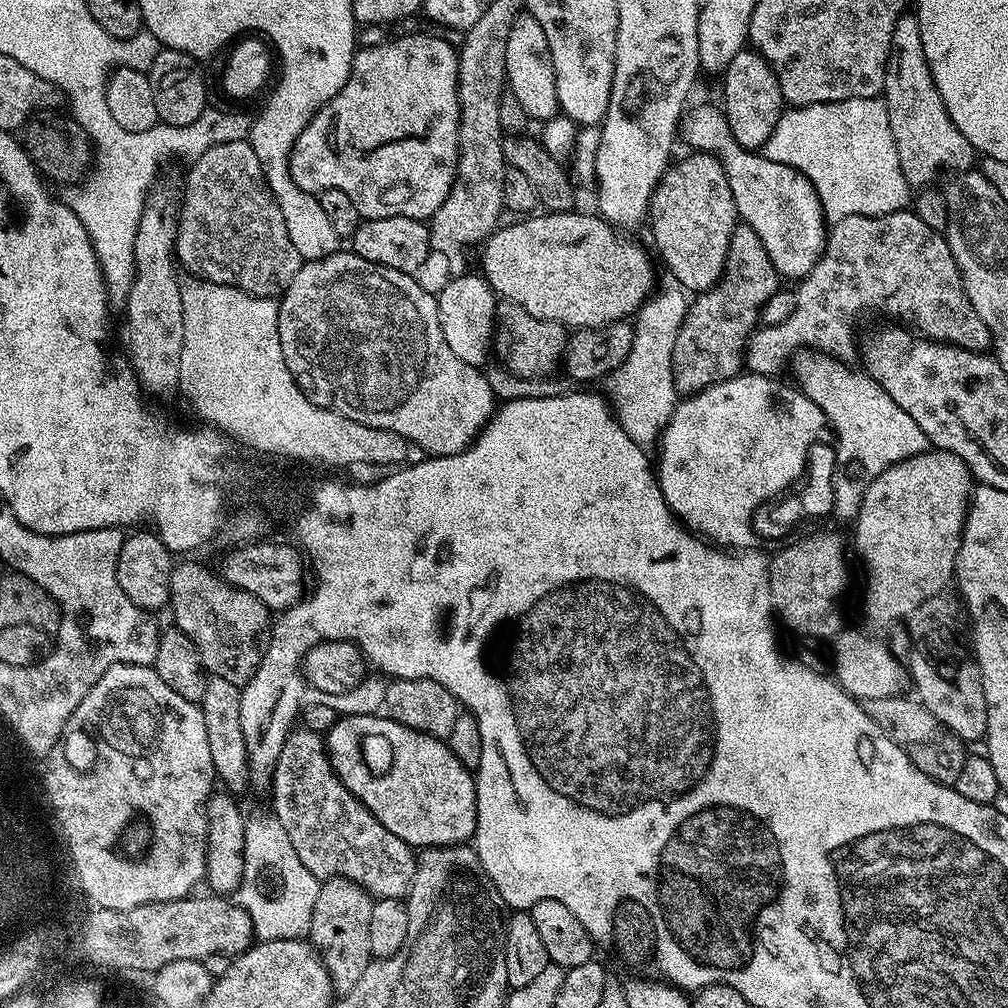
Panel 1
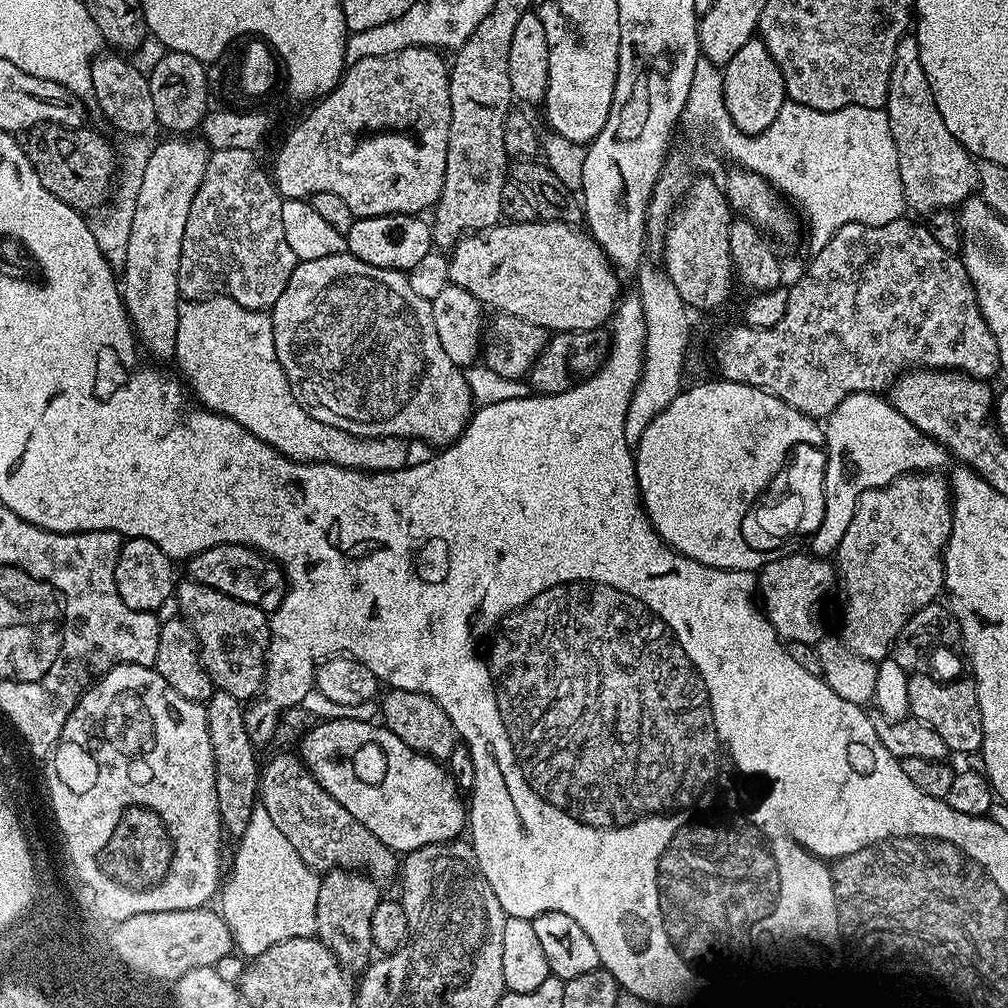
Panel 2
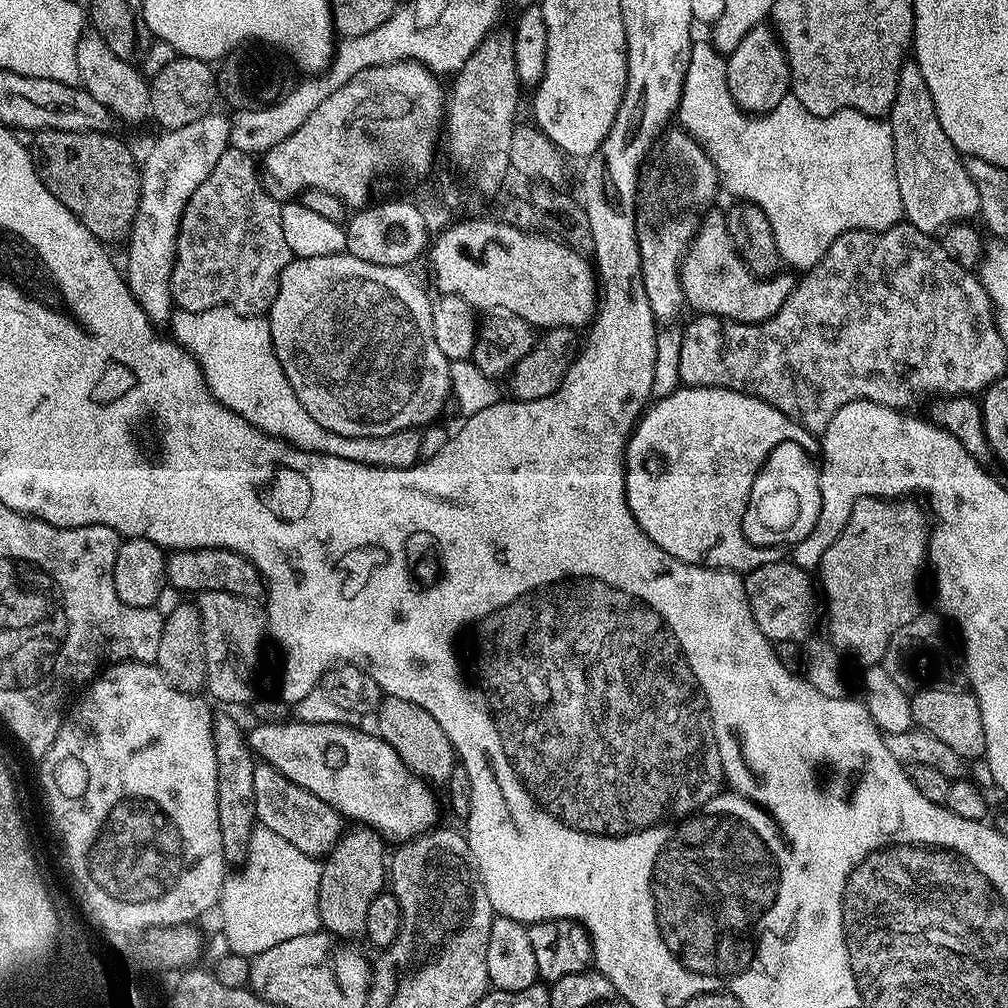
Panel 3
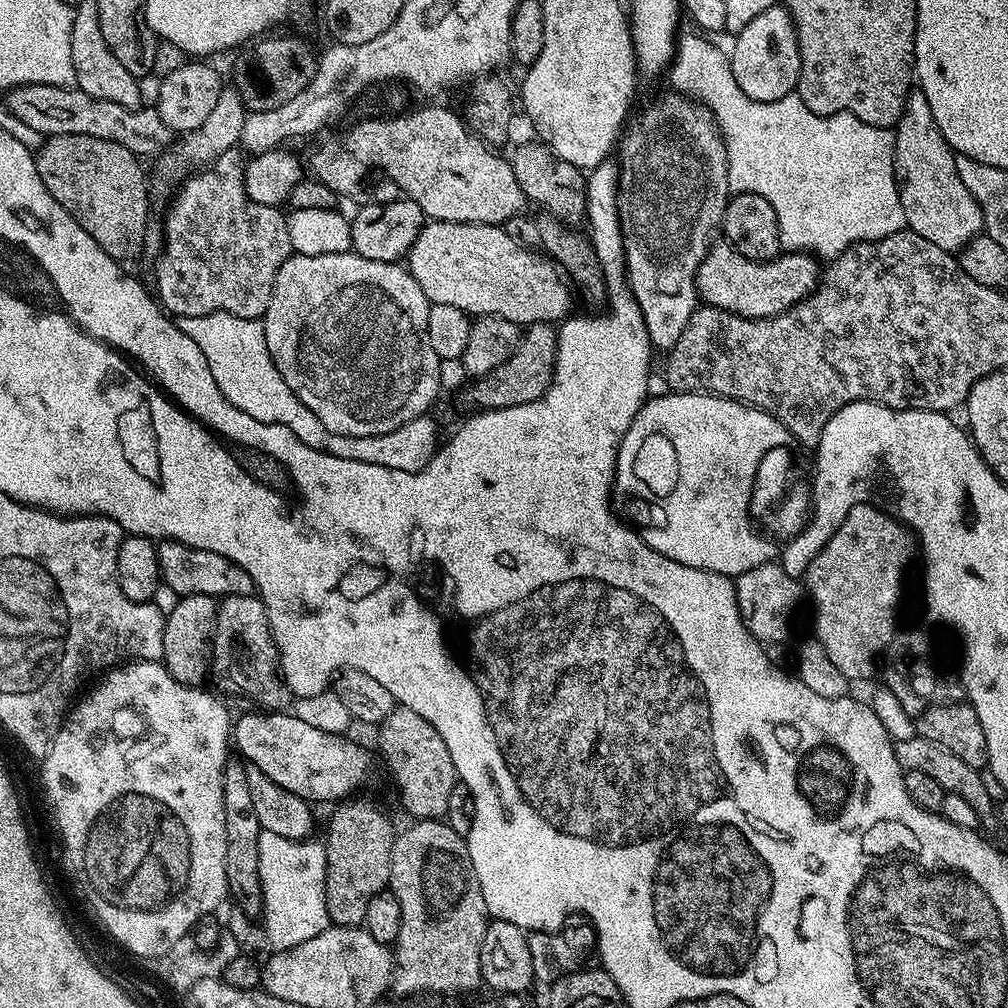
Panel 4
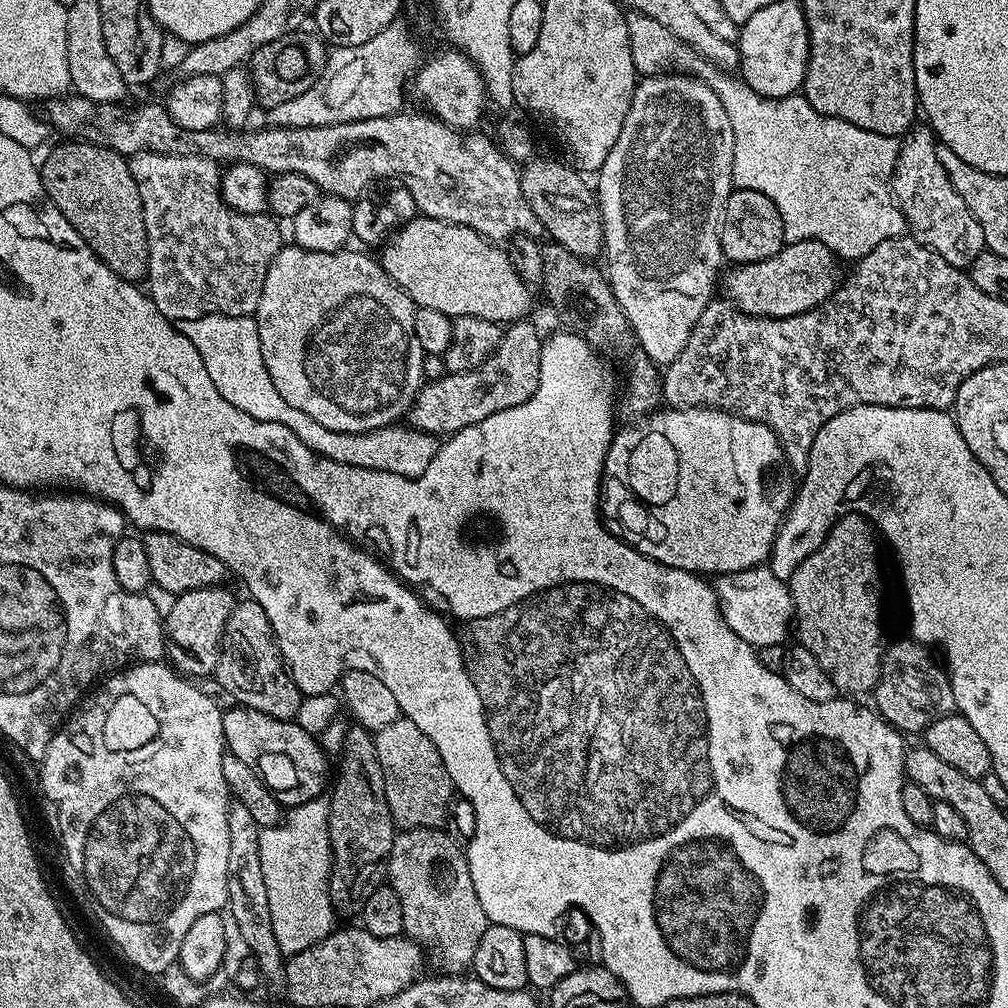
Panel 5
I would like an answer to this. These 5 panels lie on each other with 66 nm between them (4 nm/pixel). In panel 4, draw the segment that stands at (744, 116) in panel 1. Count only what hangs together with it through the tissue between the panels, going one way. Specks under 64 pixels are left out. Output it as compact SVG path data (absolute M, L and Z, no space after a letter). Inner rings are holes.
M777 3L762 10L758 18L746 22L743 30L735 33L733 40L736 41L730 47L730 59L734 82L738 82L746 98L754 98L754 102L778 102L778 98L795 93L800 77L800 51L794 22L787 8Z

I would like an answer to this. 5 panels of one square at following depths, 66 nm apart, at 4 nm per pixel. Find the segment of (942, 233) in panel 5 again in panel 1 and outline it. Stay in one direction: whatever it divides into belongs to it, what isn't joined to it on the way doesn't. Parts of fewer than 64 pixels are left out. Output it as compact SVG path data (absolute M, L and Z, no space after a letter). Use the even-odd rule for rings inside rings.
M900 15L894 26L882 99L888 107L890 134L894 134L894 142L898 146L898 162L909 189L927 189L931 185L928 183L939 172L952 171L952 174L959 174L973 167L974 149L970 142L966 142L962 130L954 126L942 102L942 94L938 94L938 86L934 86L934 78L922 50L920 21L915 15Z

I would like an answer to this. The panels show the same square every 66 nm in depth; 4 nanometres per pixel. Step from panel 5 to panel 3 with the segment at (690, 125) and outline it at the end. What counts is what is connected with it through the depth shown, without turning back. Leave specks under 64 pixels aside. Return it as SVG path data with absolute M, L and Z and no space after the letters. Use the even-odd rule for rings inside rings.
M680 126L671 128L661 132L653 144L636 186L636 237L642 282L646 298L650 298L650 310L654 310L660 322L672 322L680 308L685 307L680 263L700 228L702 217L713 207L716 188L718 192L721 187L714 162L700 141Z

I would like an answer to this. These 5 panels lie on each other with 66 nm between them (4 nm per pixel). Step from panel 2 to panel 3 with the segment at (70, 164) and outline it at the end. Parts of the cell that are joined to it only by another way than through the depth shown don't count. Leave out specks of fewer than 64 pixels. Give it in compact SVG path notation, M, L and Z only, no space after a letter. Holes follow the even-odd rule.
M44 129L34 137L30 146L35 173L46 190L62 202L88 230L103 244L123 243L132 230L137 206L140 201L140 166L133 152L113 133L90 131L54 131Z

